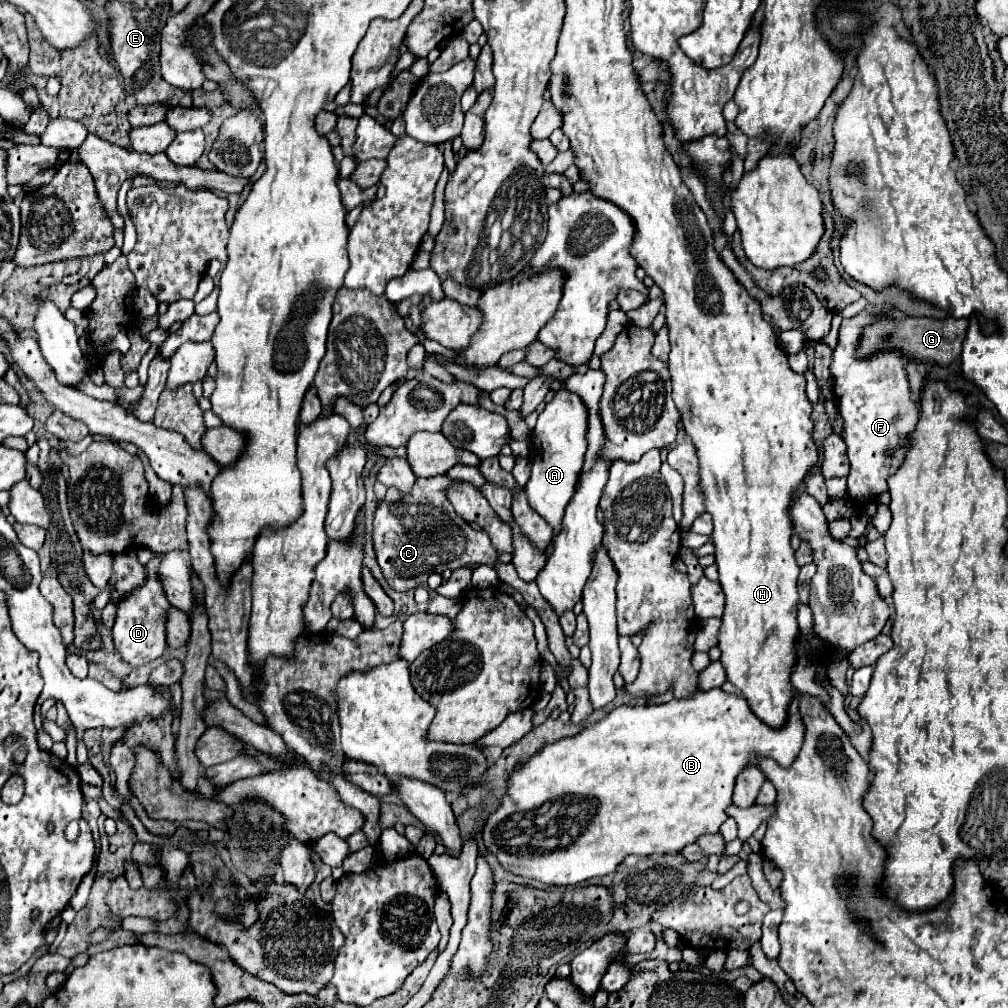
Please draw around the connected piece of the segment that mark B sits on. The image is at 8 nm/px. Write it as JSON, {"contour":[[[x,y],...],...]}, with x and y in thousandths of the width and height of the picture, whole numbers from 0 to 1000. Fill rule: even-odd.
{"contour":[[[704,684],[700,688],[692,686],[687,691],[667,693],[663,697],[655,697],[655,699],[637,699],[637,701],[617,699],[617,701],[611,701],[609,705],[605,705],[601,713],[589,717],[587,721],[581,721],[577,727],[538,741],[520,761],[512,763],[508,767],[506,775],[504,775],[504,785],[498,791],[496,801],[492,803],[492,807],[488,807],[484,811],[484,814],[478,822],[478,830],[480,830],[480,836],[482,836],[484,844],[488,844],[494,850],[494,854],[500,862],[504,862],[512,868],[518,868],[518,870],[534,872],[542,878],[571,878],[571,876],[577,876],[577,874],[587,872],[587,870],[597,870],[597,868],[609,866],[611,860],[617,856],[617,852],[625,846],[629,846],[629,848],[647,848],[647,846],[677,844],[681,838],[690,836],[690,832],[694,832],[696,828],[710,826],[714,822],[714,818],[722,813],[720,803],[726,799],[726,787],[728,787],[730,771],[740,761],[752,759],[754,751],[762,751],[762,753],[772,755],[776,761],[784,761],[788,757],[796,737],[798,737],[798,717],[796,717],[794,705],[792,705],[792,691],[786,693],[786,697],[782,701],[780,717],[774,723],[762,721],[758,715],[754,715],[744,705],[738,691],[722,689],[716,684]]]}

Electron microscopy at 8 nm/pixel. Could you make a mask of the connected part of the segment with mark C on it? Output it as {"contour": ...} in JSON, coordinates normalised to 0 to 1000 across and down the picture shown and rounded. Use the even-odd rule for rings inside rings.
{"contour":[[[440,471],[429,473],[429,475],[415,475],[405,491],[393,487],[393,485],[385,485],[383,493],[377,497],[373,511],[371,511],[369,535],[371,535],[371,547],[375,553],[375,561],[379,563],[379,568],[383,572],[385,580],[391,586],[407,586],[407,584],[421,580],[429,568],[438,568],[442,564],[450,566],[450,564],[456,564],[462,561],[486,561],[486,563],[490,563],[496,576],[500,576],[502,580],[506,580],[514,588],[518,588],[522,598],[526,598],[534,606],[538,618],[542,620],[544,642],[550,648],[552,656],[567,662],[563,678],[565,678],[565,686],[571,689],[571,697],[569,697],[569,705],[567,705],[565,715],[569,719],[581,715],[583,709],[589,705],[585,691],[583,691],[583,682],[581,682],[583,664],[577,662],[577,658],[573,654],[565,652],[565,648],[560,640],[560,628],[558,628],[556,616],[552,612],[552,606],[548,606],[548,600],[536,590],[532,578],[518,576],[512,570],[512,564],[508,559],[494,557],[494,547],[488,543],[488,537],[484,535],[482,527],[468,525],[456,511],[452,511],[450,503],[446,501],[446,497],[442,495],[442,489],[440,489],[442,483],[448,479],[450,477],[446,477]]]}

